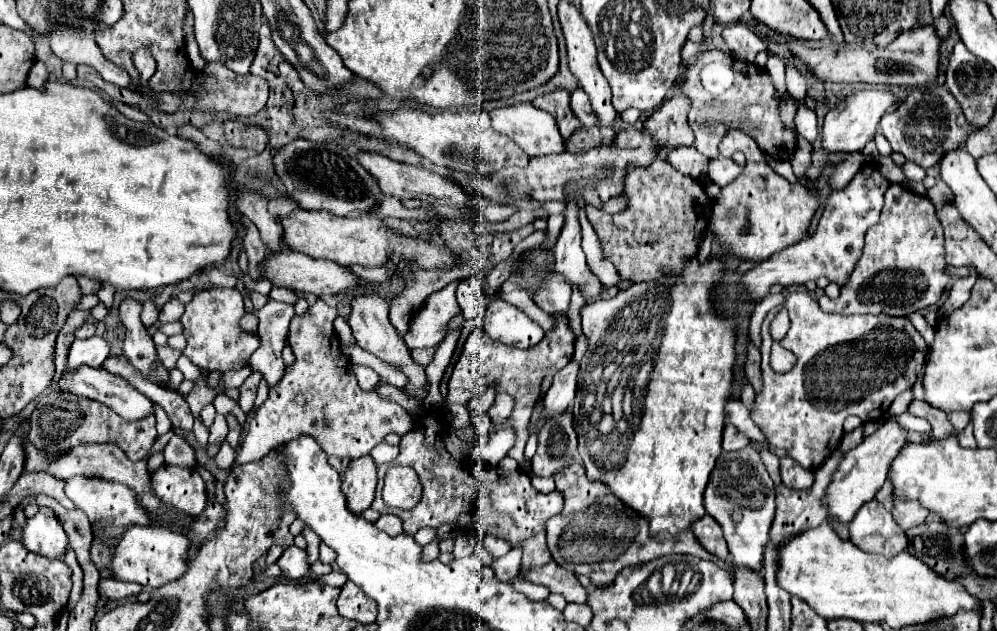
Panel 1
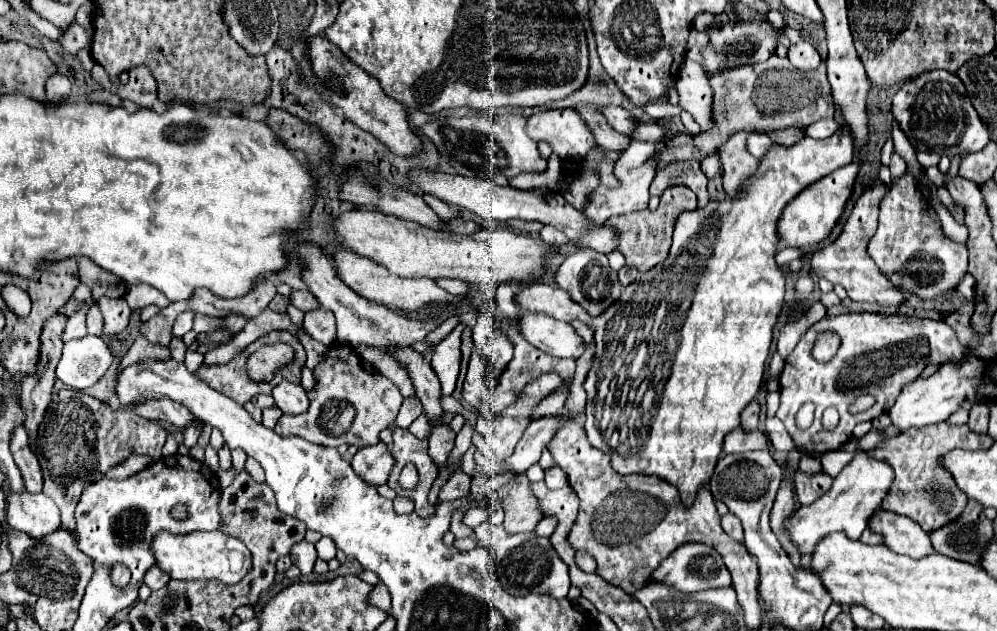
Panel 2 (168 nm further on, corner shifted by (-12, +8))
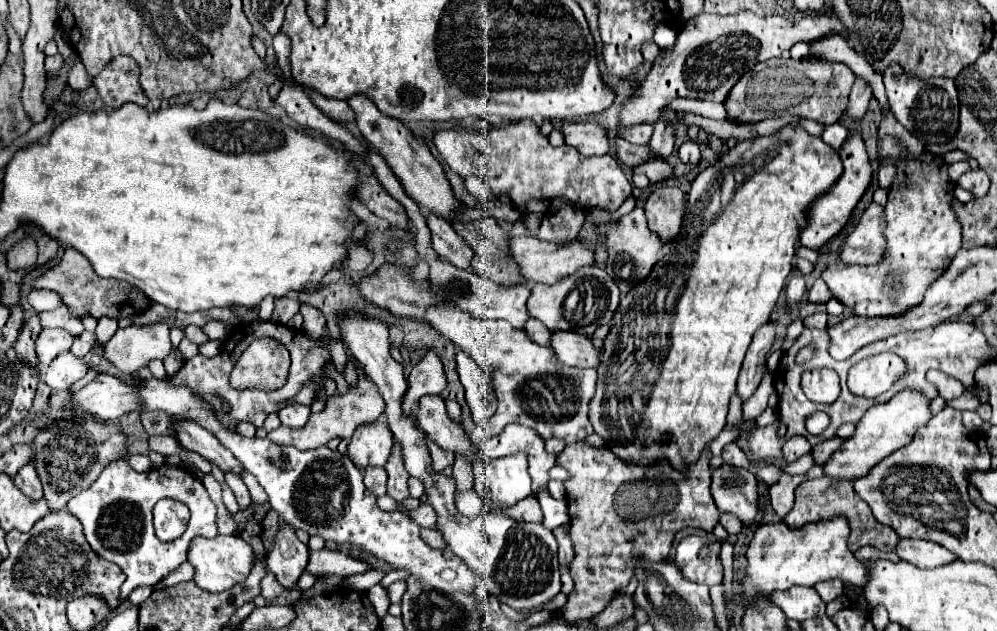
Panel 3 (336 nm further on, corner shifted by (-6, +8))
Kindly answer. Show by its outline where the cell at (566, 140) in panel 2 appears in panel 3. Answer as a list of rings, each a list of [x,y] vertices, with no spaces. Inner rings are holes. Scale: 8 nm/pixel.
[[[568,122],[564,126],[566,144],[576,148],[582,156],[604,156],[610,152],[610,140],[606,128],[596,122]]]

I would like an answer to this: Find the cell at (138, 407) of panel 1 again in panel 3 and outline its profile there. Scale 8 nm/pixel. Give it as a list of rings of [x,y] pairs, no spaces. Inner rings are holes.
[[[184,420],[184,422],[178,422],[174,424],[174,430],[176,430],[176,438],[178,442],[190,450],[190,452],[196,452],[200,454],[202,458],[206,458],[210,464],[218,466],[224,474],[226,472],[234,472],[236,476],[242,476],[244,474],[244,468],[242,464],[234,458],[234,454],[224,448],[218,438],[212,434],[212,432],[206,432],[206,428],[202,428],[198,422],[194,420]]]

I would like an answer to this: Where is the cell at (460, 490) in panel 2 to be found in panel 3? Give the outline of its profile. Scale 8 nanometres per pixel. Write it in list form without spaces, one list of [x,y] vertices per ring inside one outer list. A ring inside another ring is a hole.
[[[426,502],[422,506],[418,506],[416,510],[412,510],[408,514],[412,520],[416,520],[420,526],[426,526],[426,528],[436,528],[436,512],[432,510],[432,506]]]

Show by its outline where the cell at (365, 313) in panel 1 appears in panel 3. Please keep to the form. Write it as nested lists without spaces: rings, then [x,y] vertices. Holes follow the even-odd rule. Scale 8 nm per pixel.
[[[422,396],[418,408],[418,426],[426,432],[428,440],[436,442],[442,450],[462,454],[466,460],[474,462],[474,450],[470,438],[464,434],[458,422],[452,422],[446,414],[444,400],[440,396]]]

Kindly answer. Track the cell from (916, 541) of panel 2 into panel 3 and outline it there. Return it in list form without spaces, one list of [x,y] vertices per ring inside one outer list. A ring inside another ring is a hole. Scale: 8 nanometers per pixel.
[[[900,540],[898,556],[918,568],[936,568],[956,560],[954,552],[926,540]]]

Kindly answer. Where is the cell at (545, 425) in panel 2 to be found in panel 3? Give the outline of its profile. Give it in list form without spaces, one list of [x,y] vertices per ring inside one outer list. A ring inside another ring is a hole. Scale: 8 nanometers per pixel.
[[[514,454],[514,456],[506,456],[506,458],[498,458],[498,460],[490,460],[486,466],[486,494],[488,494],[488,502],[482,510],[482,514],[504,514],[506,508],[514,506],[516,502],[520,502],[522,498],[526,498],[530,494],[530,474],[528,474],[528,460],[526,454]]]

